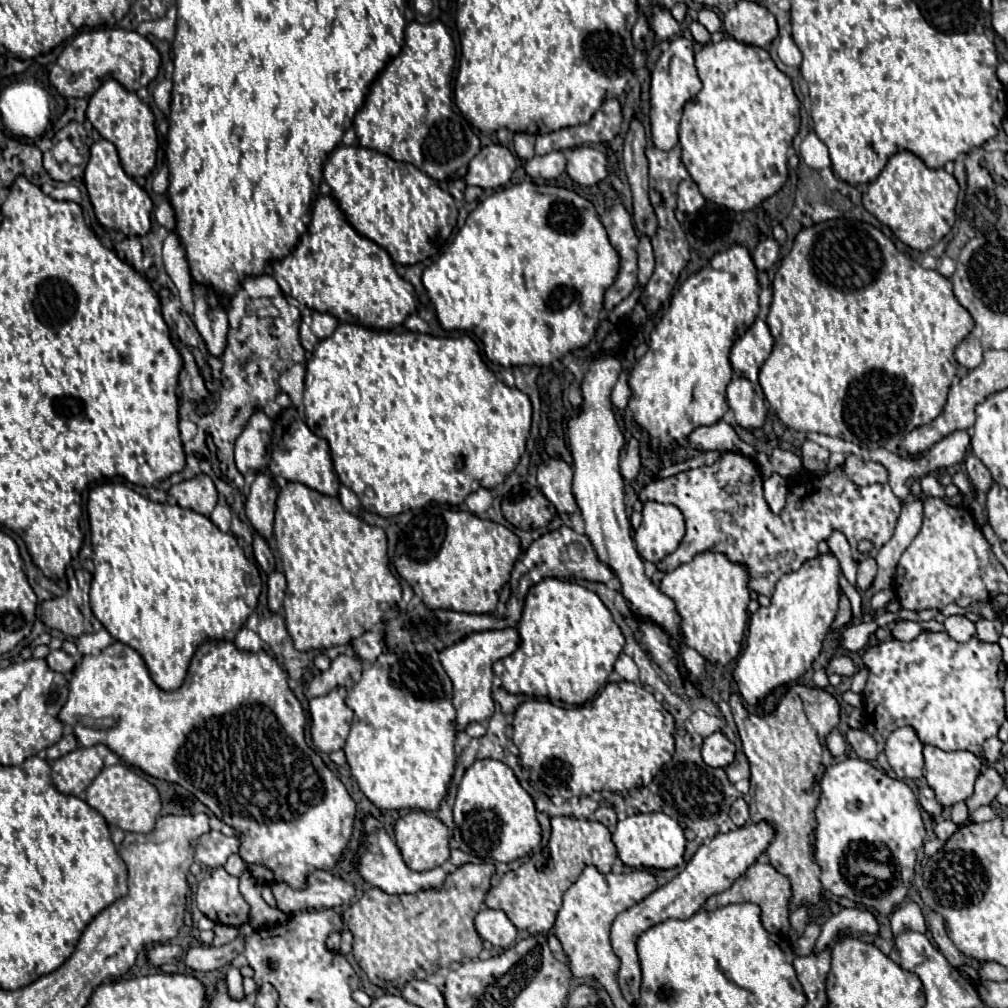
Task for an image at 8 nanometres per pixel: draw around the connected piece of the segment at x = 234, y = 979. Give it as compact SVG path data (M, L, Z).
M230 968L228 974L226 974L226 980L228 980L228 988L230 988L230 996L234 996L236 1000L242 1000L242 976L240 976L240 970L238 968Z

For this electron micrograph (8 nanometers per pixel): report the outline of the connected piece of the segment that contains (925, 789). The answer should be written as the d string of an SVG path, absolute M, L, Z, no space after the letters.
M922 786L917 798L920 800L922 808L924 808L930 816L934 816L934 818L940 818L940 816L942 816L944 810L942 810L942 806L938 804L938 800L936 800L936 796L934 796L934 792L932 792L930 786Z

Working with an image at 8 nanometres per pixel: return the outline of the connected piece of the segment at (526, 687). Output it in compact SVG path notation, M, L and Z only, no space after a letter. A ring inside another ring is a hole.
M546 578L530 588L526 594L522 618L518 622L518 632L522 638L520 648L494 664L494 674L500 676L502 688L510 694L548 698L556 704L568 706L584 704L586 700L594 698L600 688L604 688L608 674L614 670L614 662L624 648L624 636L602 600L576 582L564 582L556 578Z

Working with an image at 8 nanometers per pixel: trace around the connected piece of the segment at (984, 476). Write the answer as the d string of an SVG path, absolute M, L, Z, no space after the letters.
M970 456L966 460L966 470L968 470L968 476L970 476L970 480L972 480L972 484L978 492L988 492L990 490L992 476L990 476L988 468L976 456Z

